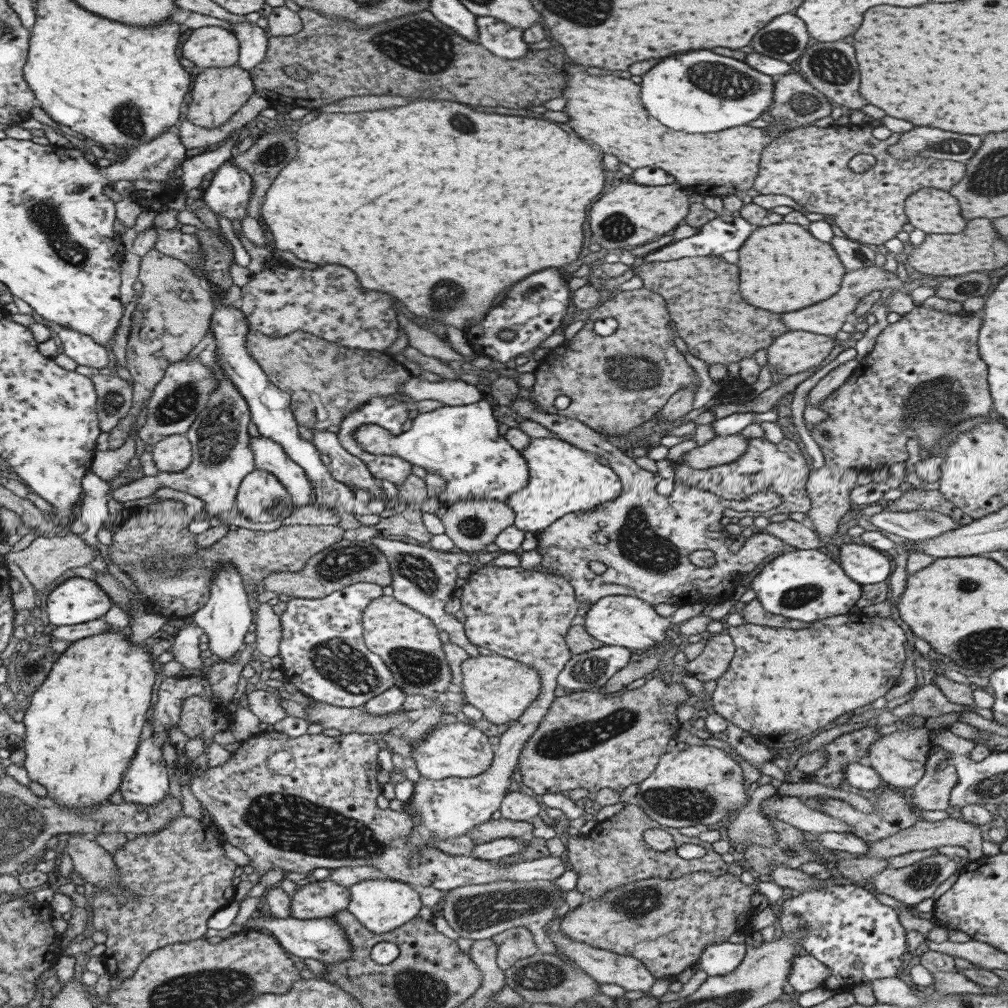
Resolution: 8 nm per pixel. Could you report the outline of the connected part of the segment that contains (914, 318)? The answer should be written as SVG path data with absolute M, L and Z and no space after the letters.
M915 306L908 315L902 315L902 318L894 324L890 324L876 339L876 345L874 349L863 362L855 368L855 371L851 374L851 378L844 382L844 385L840 386L840 389L828 396L820 406L822 410L825 410L830 414L830 417L822 423L811 425L810 431L812 438L817 442L818 446L824 453L824 459L826 461L825 466L832 468L838 468L845 470L846 468L859 468L866 472L873 472L874 470L881 469L884 466L890 464L905 462L909 458L906 442L912 437L917 437L920 440L920 455L923 457L932 456L931 450L934 448L934 444L938 442L938 439L942 438L944 434L950 432L950 427L958 422L962 422L968 418L975 416L986 416L990 410L992 410L992 396L990 396L990 390L988 390L988 380L986 380L986 364L980 360L980 354L978 354L978 330L980 330L980 324L982 320L976 318L976 314L971 316L960 316L959 312L944 312L943 310L932 310L924 308L923 306Z

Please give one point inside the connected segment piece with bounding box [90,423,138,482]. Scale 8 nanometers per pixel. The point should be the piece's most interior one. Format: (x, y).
(108, 464)

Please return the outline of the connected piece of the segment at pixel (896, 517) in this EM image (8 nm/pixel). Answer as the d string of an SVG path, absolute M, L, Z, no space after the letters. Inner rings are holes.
M885 508L869 520L880 530L897 534L910 541L931 539L959 527L953 518L940 514L937 510L900 512Z

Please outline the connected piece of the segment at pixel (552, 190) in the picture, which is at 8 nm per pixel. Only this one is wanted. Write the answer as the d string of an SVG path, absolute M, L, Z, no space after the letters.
M419 99L420 102L412 102L412 104L406 104L406 106L398 106L398 108L382 108L382 110L372 110L372 112L353 112L353 113L322 113L320 112L317 117L308 123L300 125L292 134L291 138L295 140L298 146L298 152L296 152L296 158L284 168L280 170L270 185L270 188L265 194L263 205L261 206L262 218L267 224L270 232L274 235L275 248L280 250L288 250L292 254L296 255L296 258L305 260L306 262L313 262L314 264L322 264L322 262L330 262L330 264L342 264L342 266L348 266L350 270L354 270L358 276L360 276L360 284L368 290L376 290L376 292L386 292L386 294L392 294L396 296L404 306L408 306L416 316L424 318L424 320L440 320L442 324L453 326L463 332L472 328L473 325L480 324L484 320L486 313L496 304L494 300L504 292L508 290L514 282L534 274L534 272L540 272L544 268L560 268L561 270L567 264L573 264L578 260L580 256L580 250L582 250L582 240L584 240L584 230L582 230L582 224L586 222L586 212L588 208L592 206L592 202L596 200L596 196L604 190L604 174L602 174L602 152L594 150L592 146L586 146L586 142L582 142L580 138L576 136L570 136L568 132L560 130L556 124L548 122L548 120L540 120L540 118L520 118L520 116L502 116L502 114L484 114L484 112L476 112L472 110L470 106L464 106L465 103L459 103L456 101L452 102L438 102L438 100L430 99Z

